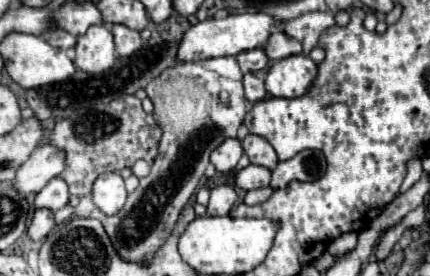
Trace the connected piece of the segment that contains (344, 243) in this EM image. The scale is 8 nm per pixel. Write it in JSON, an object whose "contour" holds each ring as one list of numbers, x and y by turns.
{"contour":[[344,233,328,245,326,251,333,256,343,255,356,245,356,233]]}

